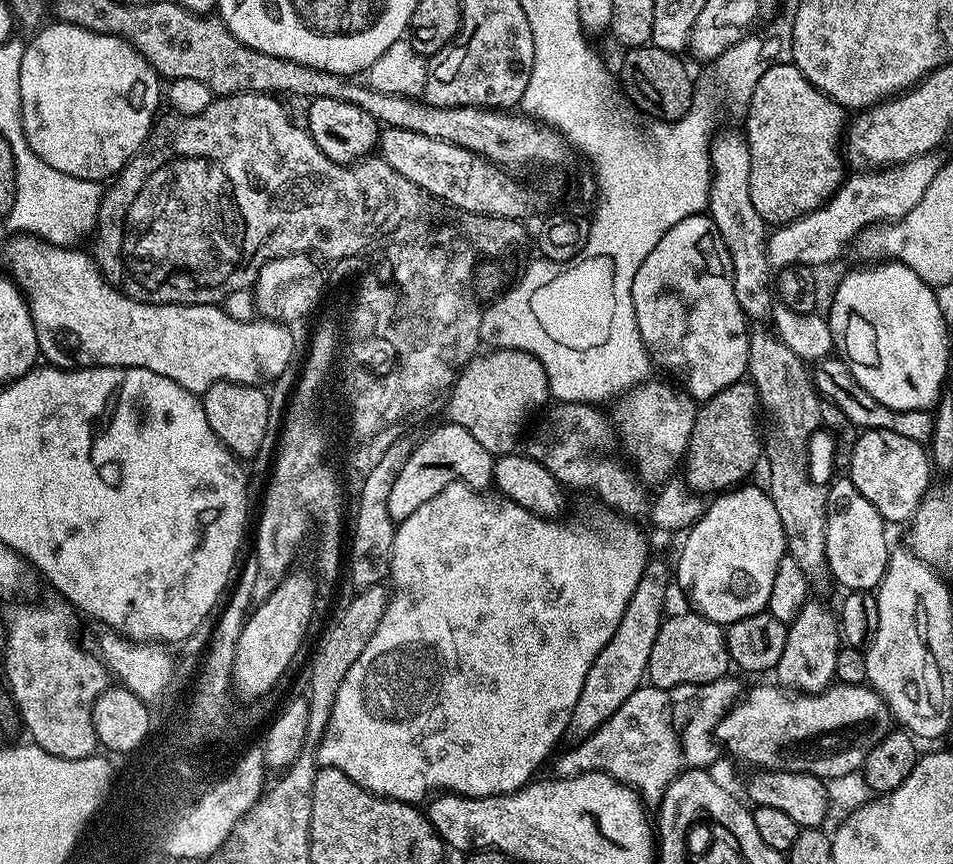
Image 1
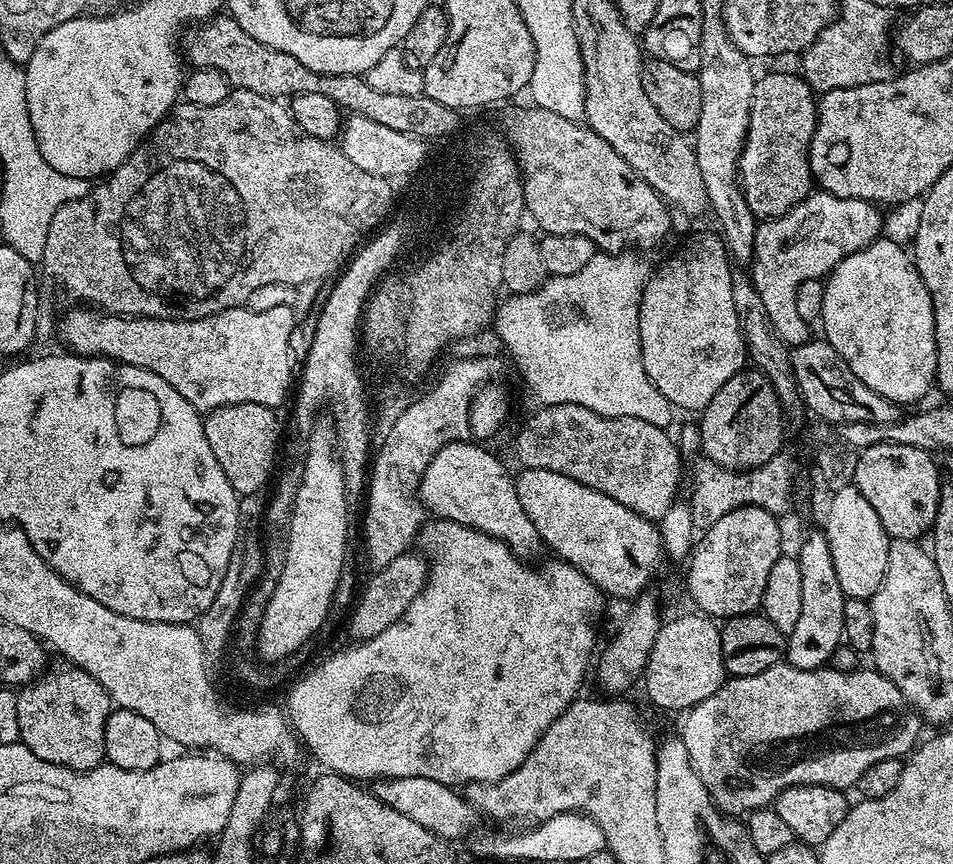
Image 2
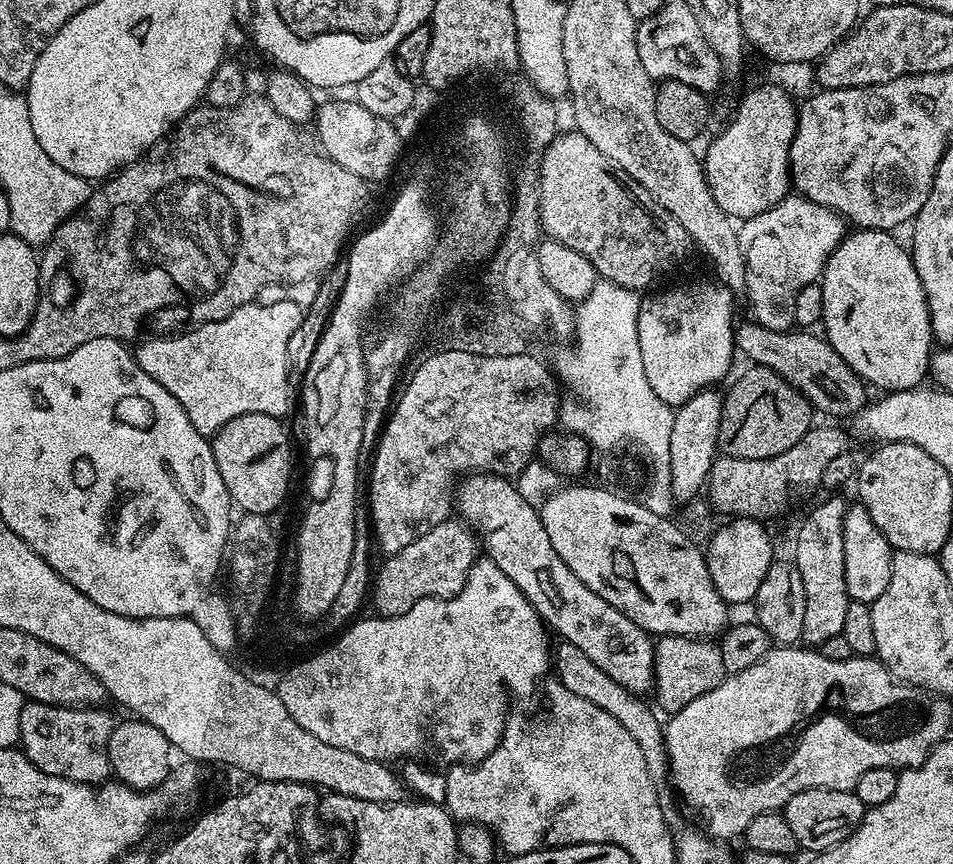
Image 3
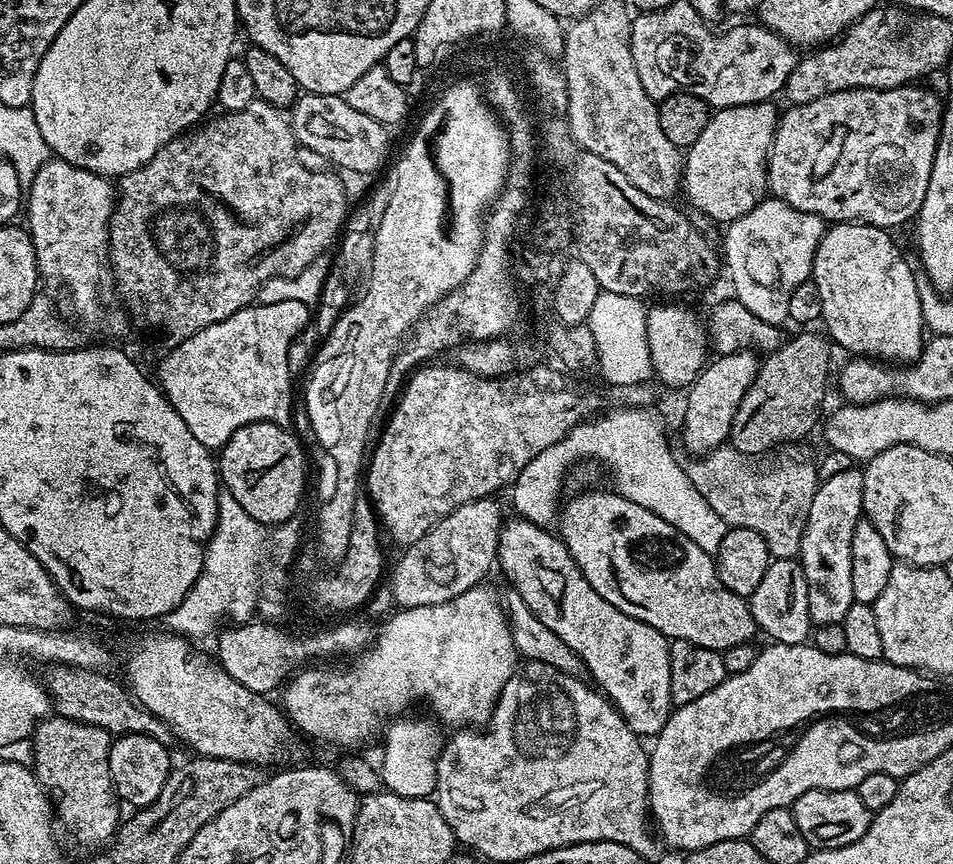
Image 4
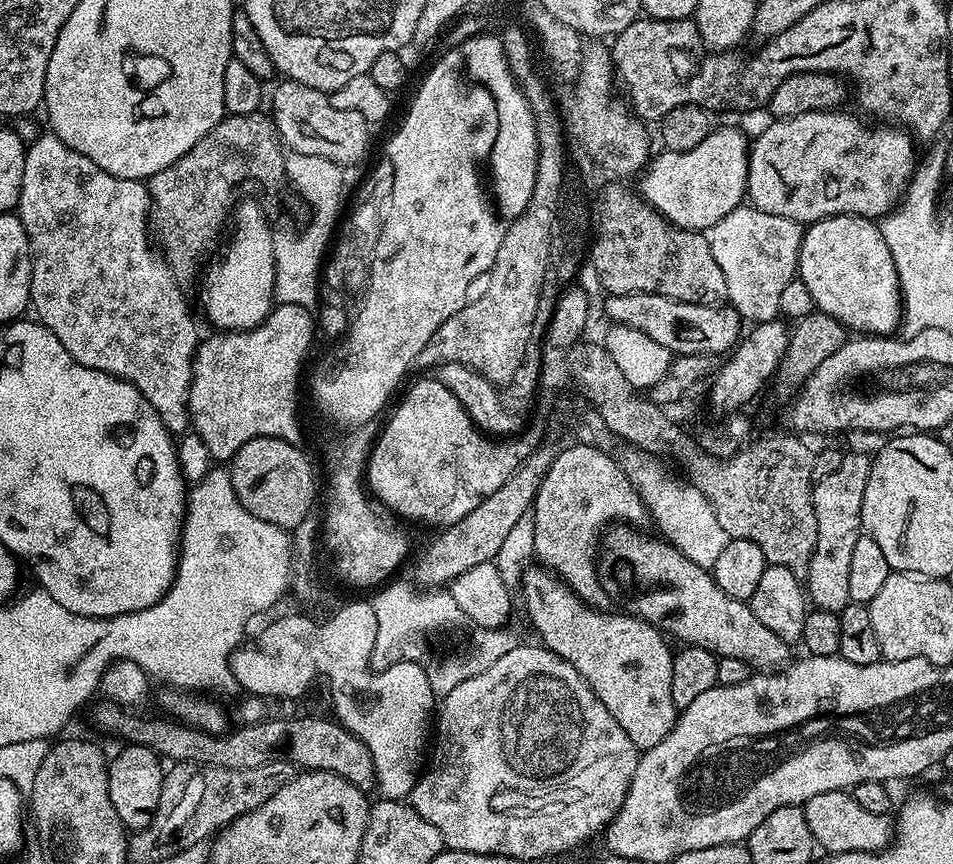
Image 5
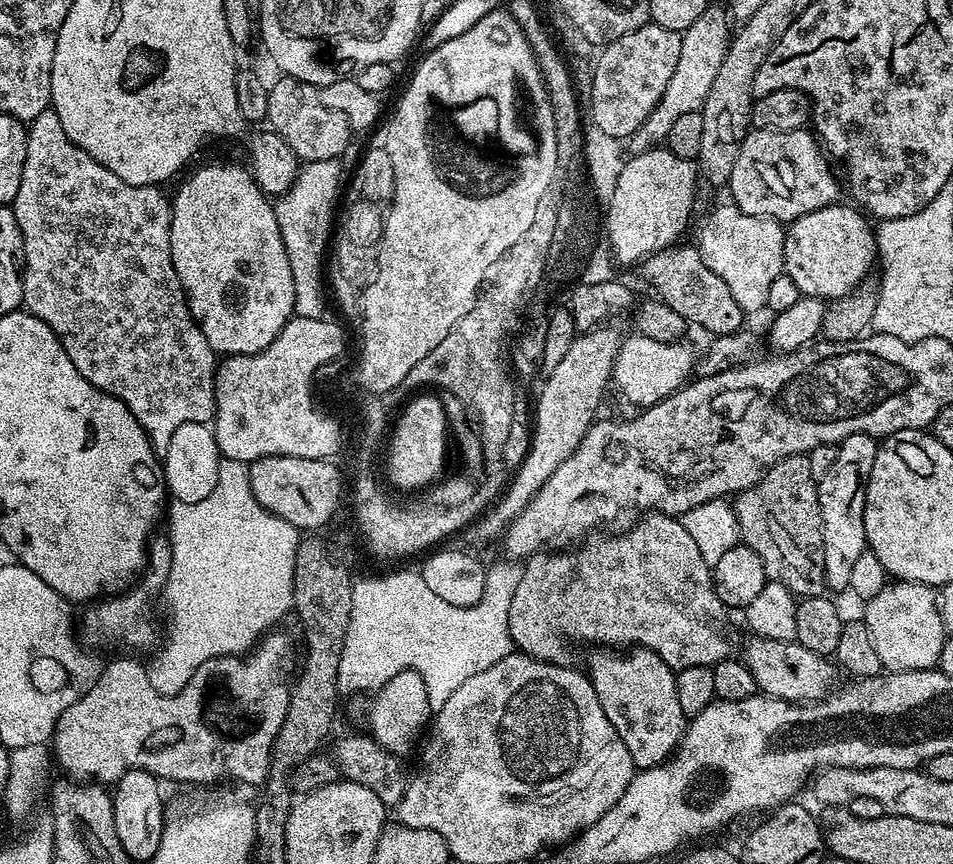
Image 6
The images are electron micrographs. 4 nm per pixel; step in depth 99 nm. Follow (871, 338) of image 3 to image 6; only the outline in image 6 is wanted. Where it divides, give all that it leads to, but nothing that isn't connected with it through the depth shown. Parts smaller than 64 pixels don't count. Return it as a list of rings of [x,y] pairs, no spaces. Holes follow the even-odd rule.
[[[837,202],[828,208],[799,216],[787,225],[784,233],[784,272],[794,280],[801,297],[831,302],[857,291],[865,283],[864,275],[871,270],[872,259],[875,261],[878,256],[876,233],[869,217],[863,211],[852,208],[847,208],[844,202]]]

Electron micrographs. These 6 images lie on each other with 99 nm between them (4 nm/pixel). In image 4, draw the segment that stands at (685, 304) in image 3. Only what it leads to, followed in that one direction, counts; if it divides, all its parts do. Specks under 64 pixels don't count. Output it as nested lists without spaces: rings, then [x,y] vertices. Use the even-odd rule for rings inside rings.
[[[676,304],[648,308],[647,344],[655,377],[670,386],[691,385],[705,365],[708,335],[702,320],[690,310]]]

